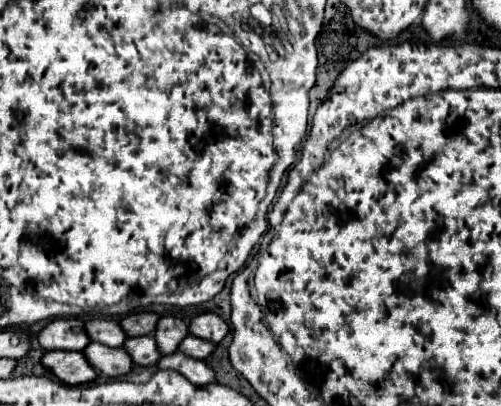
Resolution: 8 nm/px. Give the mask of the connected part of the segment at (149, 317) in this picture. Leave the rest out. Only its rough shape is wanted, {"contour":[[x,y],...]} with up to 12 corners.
{"contour":[[138,312],[122,318],[126,336],[146,336],[154,332],[160,316]]}

